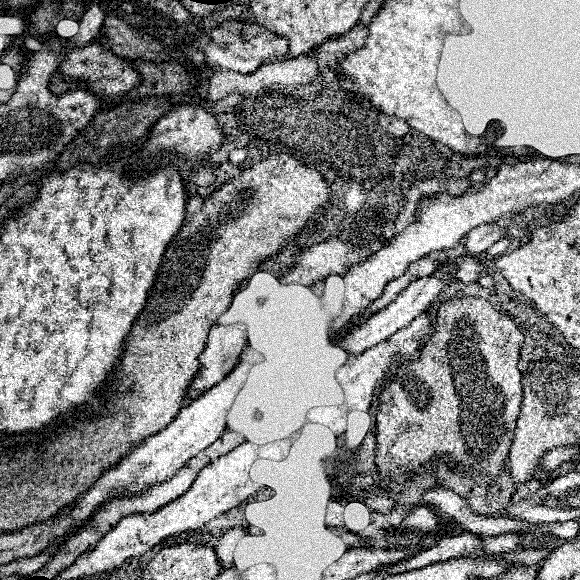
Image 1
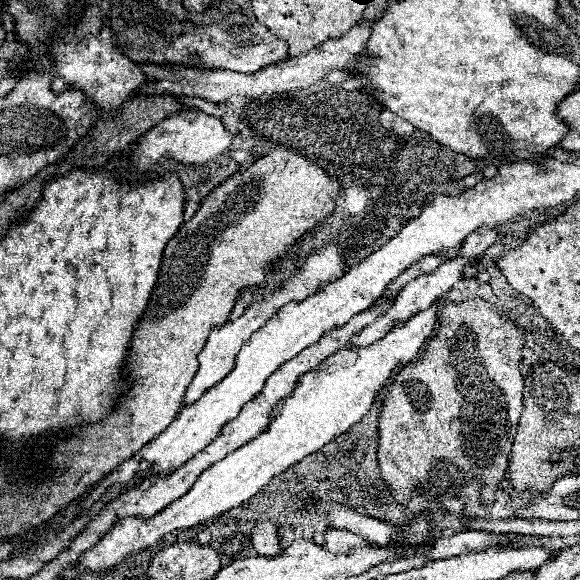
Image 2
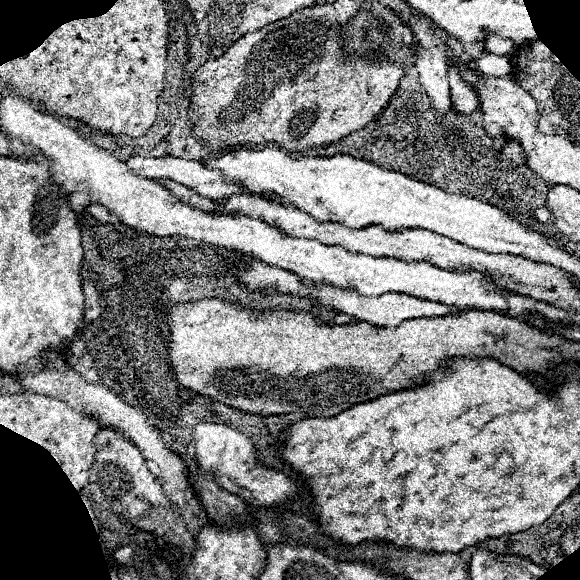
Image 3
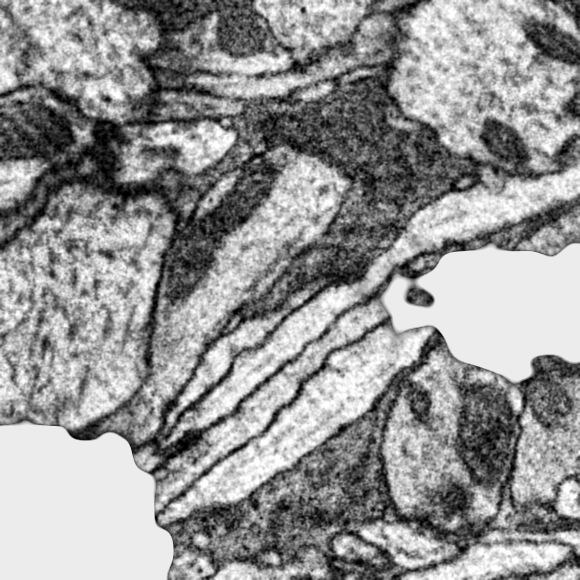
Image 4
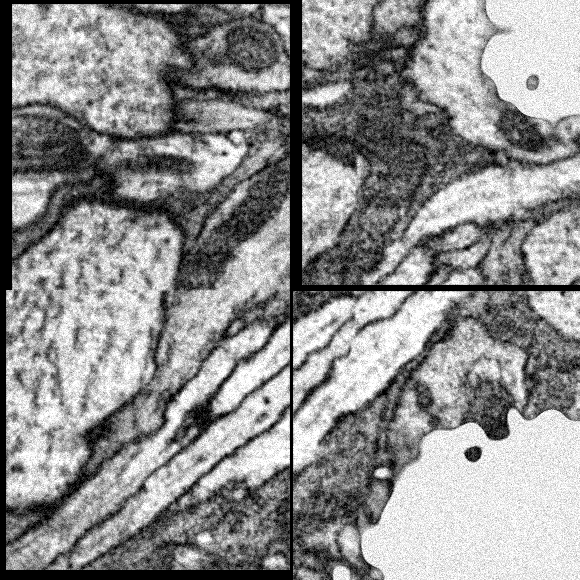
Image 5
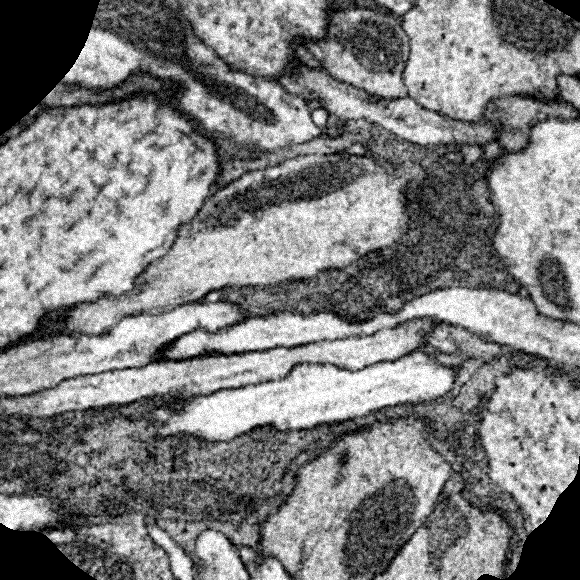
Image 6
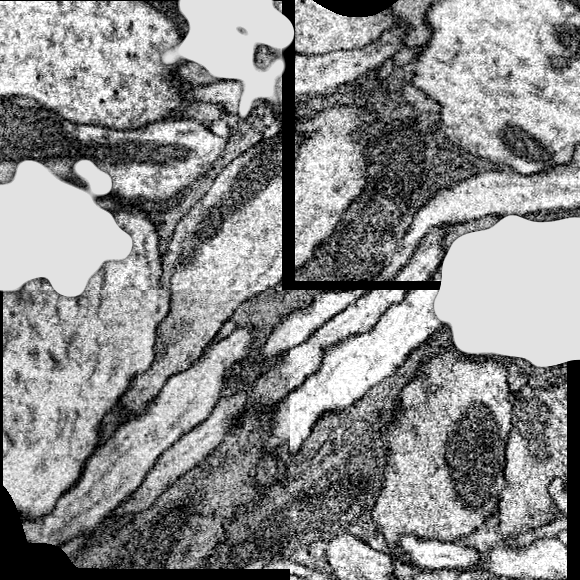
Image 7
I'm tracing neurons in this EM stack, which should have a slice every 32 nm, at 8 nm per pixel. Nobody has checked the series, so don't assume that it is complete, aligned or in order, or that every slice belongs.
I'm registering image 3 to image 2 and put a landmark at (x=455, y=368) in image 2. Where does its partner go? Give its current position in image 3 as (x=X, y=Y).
(x=256, y=111)

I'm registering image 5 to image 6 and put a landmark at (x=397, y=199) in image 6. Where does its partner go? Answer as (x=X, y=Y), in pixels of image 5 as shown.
(x=346, y=160)

